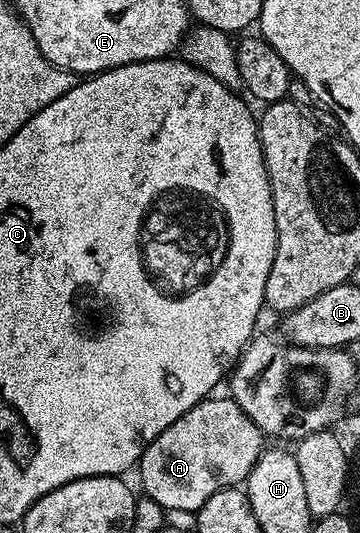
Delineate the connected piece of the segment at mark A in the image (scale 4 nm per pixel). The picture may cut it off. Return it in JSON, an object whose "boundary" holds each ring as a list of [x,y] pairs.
{"boundary":[[[208,398],[201,401],[197,406],[193,406],[185,414],[181,414],[181,418],[177,418],[177,422],[173,422],[173,426],[169,426],[158,436],[154,442],[143,452],[143,457],[139,459],[137,465],[137,473],[139,472],[139,480],[143,483],[146,499],[157,502],[168,513],[171,512],[191,512],[198,513],[201,506],[205,506],[205,502],[209,502],[209,498],[213,498],[213,494],[217,494],[226,488],[233,488],[242,485],[246,481],[247,476],[253,470],[253,466],[257,462],[257,458],[265,450],[265,437],[263,431],[256,426],[253,418],[249,418],[249,414],[245,414],[245,410],[241,410],[241,406],[237,406],[237,402],[230,398],[224,400],[215,400],[216,398]]]}

